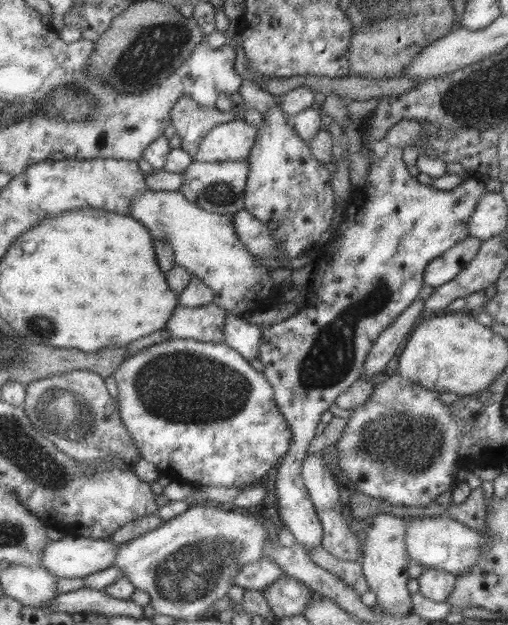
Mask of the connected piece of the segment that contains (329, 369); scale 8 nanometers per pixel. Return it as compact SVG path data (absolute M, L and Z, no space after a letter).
M399 119L385 131L385 134L381 139L373 139L370 141L369 145L371 146L372 154L367 181L362 185L362 188L358 188L360 198L352 198L352 200L350 200L350 206L356 210L356 212L352 212L352 222L348 220L348 206L345 206L344 210L342 210L341 225L337 227L334 235L329 241L324 244L324 246L317 249L317 256L314 257L310 263L312 266L313 277L308 283L308 286L310 286L310 292L308 292L308 304L296 311L291 317L288 317L281 322L264 326L262 328L260 340L258 341L256 358L264 366L261 373L268 381L268 384L273 388L274 403L276 404L276 407L278 407L280 414L282 414L285 424L288 425L290 435L292 435L292 438L290 438L290 446L288 446L288 450L286 450L284 457L279 461L280 466L278 466L278 470L276 470L274 496L276 496L276 506L278 506L277 516L279 516L283 526L294 536L296 543L300 544L306 552L314 552L314 550L322 548L322 527L300 476L300 466L306 457L306 449L308 449L310 442L316 436L316 426L320 423L320 415L324 411L328 411L330 405L335 403L335 398L340 392L344 392L352 382L359 378L363 367L364 357L383 329L388 328L390 324L392 324L392 321L407 306L410 306L414 299L420 296L421 289L425 288L425 285L423 284L423 272L424 267L428 262L433 258L440 256L445 250L452 248L454 244L464 240L469 235L467 227L469 218L472 216L472 211L474 211L478 199L485 191L485 183L470 177L464 179L458 184L458 186L452 188L452 190L436 190L436 188L432 188L430 185L420 185L420 183L408 173L408 170L400 157L402 156L402 150L404 150L406 146L415 146L419 140L427 140L426 131L422 129L422 126L414 121L414 119Z

